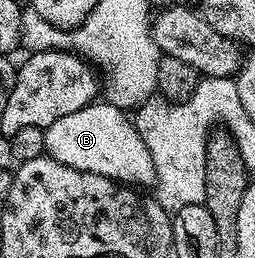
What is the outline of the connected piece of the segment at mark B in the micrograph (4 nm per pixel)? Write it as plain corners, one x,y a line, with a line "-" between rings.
92,102
73,114
65,114
65,118
57,118
45,130
46,155
53,157
65,166
73,166
73,170
101,174
110,180
117,180
128,186
143,186
139,184
155,184
155,167
153,158
141,138
137,134
132,117
124,109
106,102

